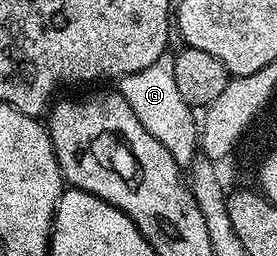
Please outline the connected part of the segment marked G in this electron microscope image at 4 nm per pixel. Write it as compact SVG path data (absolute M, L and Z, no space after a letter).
M165 54L156 63L140 72L130 73L117 81L118 92L128 100L129 107L136 113L144 128L172 153L180 166L191 165L197 153L198 126L194 118L195 111L177 91L175 62L171 55Z

